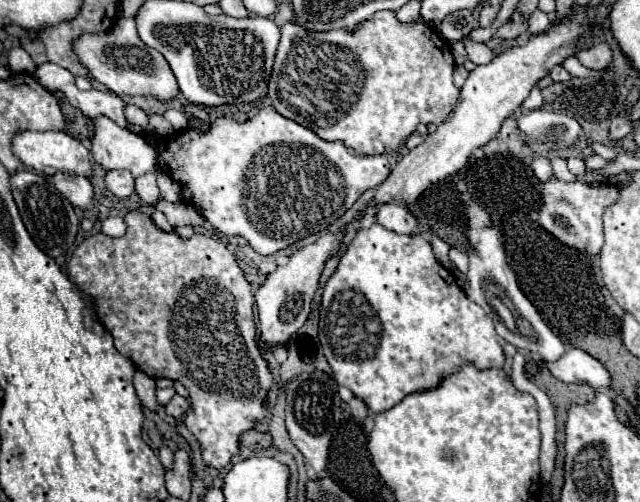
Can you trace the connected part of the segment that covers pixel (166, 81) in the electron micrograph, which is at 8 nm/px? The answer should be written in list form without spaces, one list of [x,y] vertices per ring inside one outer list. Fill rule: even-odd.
[[[119,19],[111,31],[99,33],[83,33],[81,37],[73,39],[73,51],[87,67],[89,77],[101,85],[105,85],[109,91],[117,95],[151,95],[163,103],[169,103],[177,93],[177,79],[169,67],[169,63],[159,55],[159,51],[147,47],[135,29],[135,19]]]

